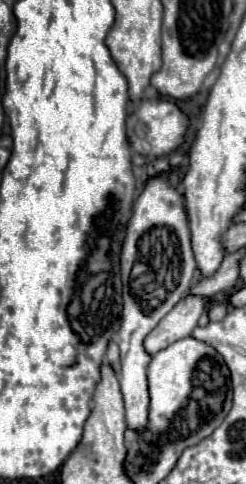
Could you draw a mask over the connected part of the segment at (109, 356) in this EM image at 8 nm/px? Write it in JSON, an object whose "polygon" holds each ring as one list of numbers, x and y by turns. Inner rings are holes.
{"polygon":[[114,342,108,344,108,352,106,352,106,360,108,364,114,368,114,372,120,372,120,356,118,356,118,346]]}

